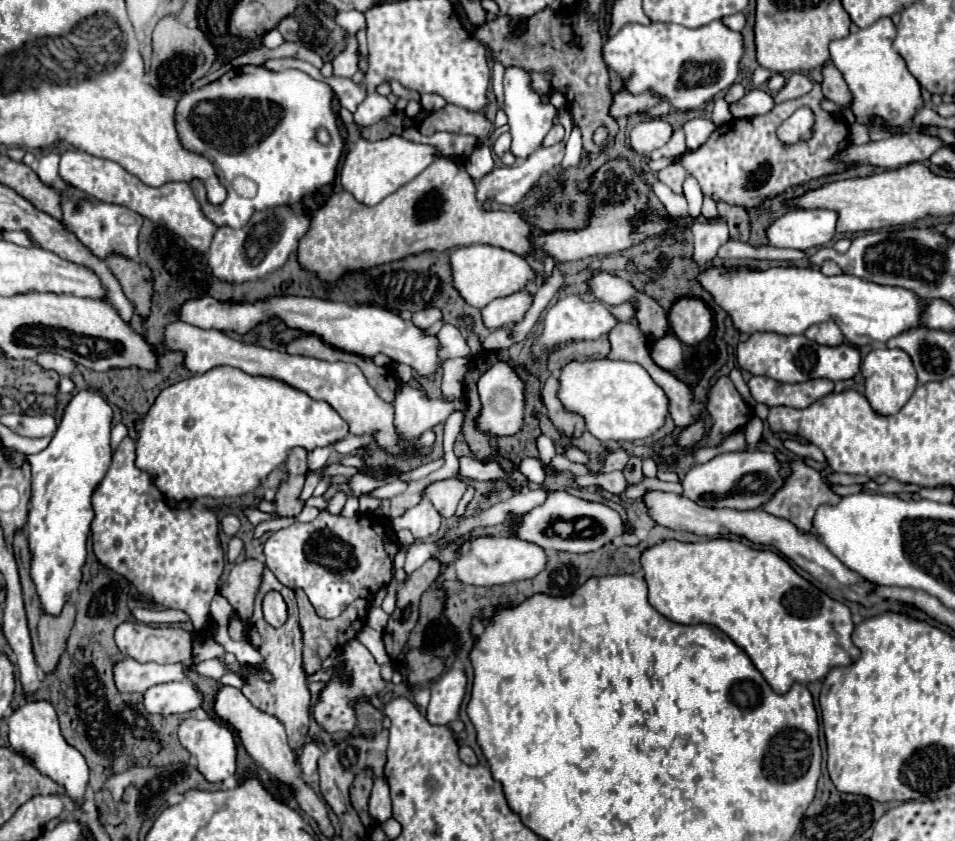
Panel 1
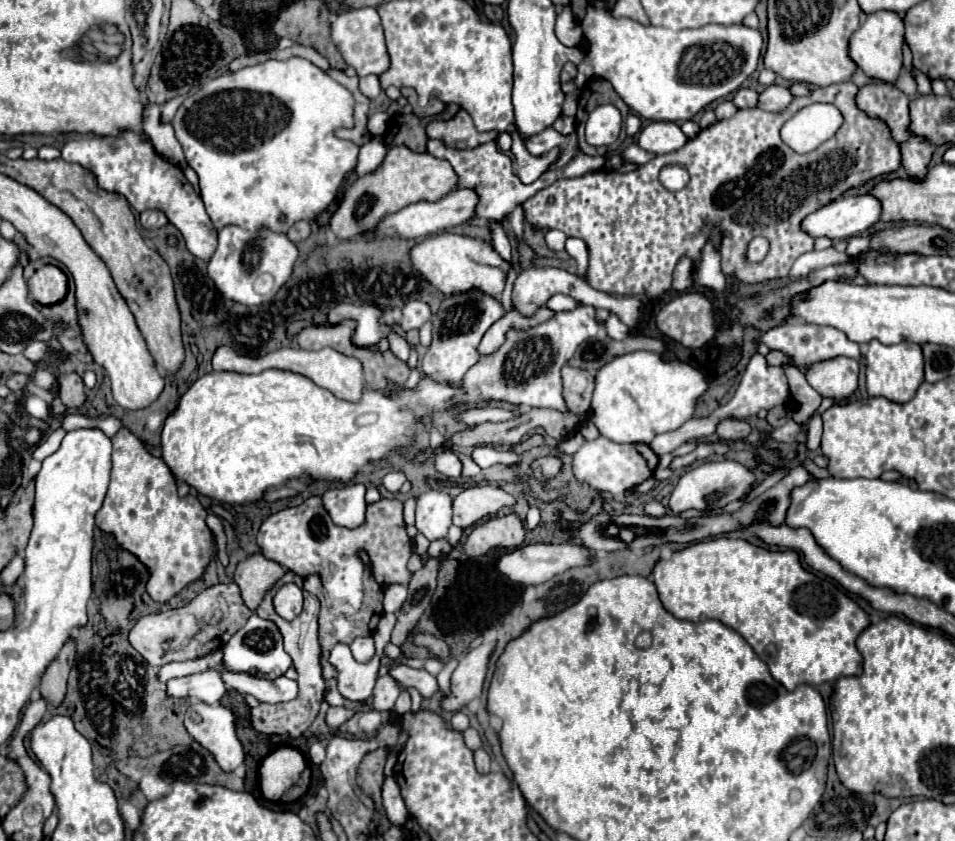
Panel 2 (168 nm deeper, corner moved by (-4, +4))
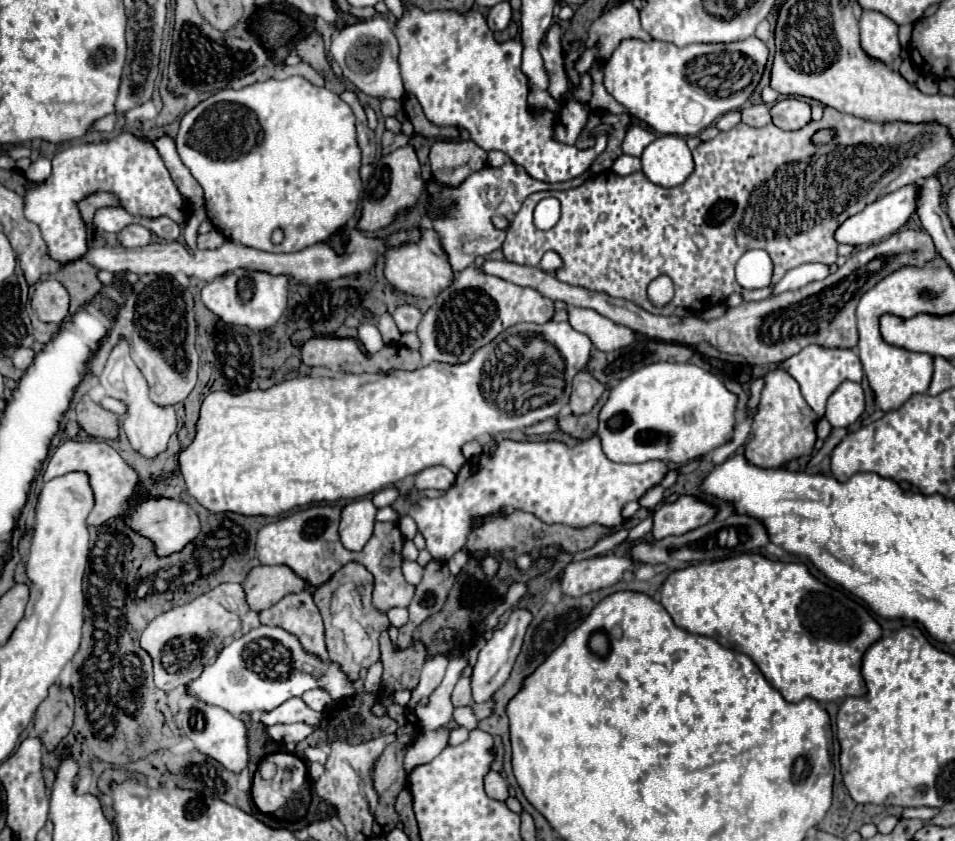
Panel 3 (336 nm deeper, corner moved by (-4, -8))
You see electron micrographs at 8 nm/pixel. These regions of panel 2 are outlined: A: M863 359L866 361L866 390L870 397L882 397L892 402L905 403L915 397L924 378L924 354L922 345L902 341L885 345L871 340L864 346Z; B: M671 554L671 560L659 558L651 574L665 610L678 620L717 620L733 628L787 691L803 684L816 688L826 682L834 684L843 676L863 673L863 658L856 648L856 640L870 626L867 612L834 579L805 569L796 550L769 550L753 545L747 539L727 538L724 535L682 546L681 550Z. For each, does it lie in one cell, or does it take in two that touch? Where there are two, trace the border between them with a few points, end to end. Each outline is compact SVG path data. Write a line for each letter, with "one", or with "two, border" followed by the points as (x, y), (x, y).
A: one
B: one

